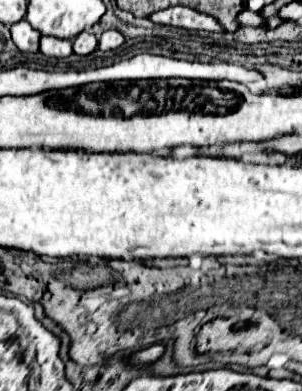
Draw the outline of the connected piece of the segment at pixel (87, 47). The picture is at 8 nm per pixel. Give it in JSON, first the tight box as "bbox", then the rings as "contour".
{"bbox":[73,32,97,54],"contour":[[[81,32],[73,40],[73,52],[75,54],[91,54],[97,48],[97,38],[91,32]]]}

